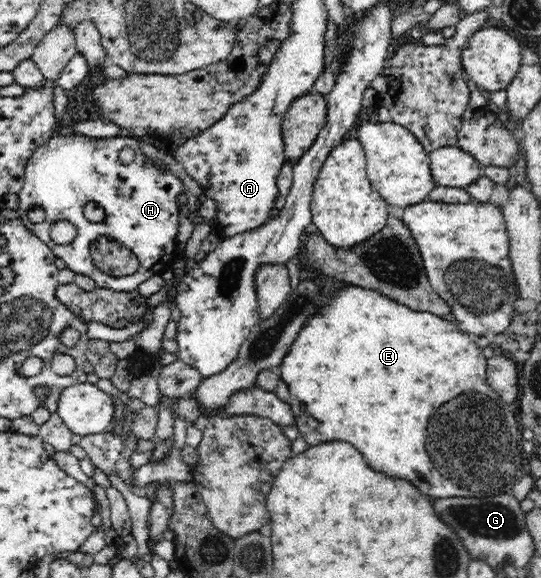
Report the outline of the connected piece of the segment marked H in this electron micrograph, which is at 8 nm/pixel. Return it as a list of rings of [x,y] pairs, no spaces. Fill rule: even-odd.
[[[69,132],[66,134],[54,133],[46,143],[38,146],[27,161],[24,170],[23,187],[16,193],[18,198],[18,208],[16,212],[22,224],[43,241],[56,258],[61,258],[66,262],[66,268],[75,274],[89,276],[96,282],[96,288],[103,290],[113,290],[115,292],[131,292],[137,289],[139,284],[149,280],[151,276],[168,277],[172,264],[176,260],[179,248],[176,242],[177,232],[179,232],[179,196],[185,193],[183,182],[168,169],[151,163],[151,158],[143,153],[143,148],[136,137],[126,133],[111,137],[95,137],[79,132]],[[123,146],[134,149],[136,157],[128,166],[124,166],[117,154]],[[87,202],[94,202],[103,208],[104,218],[99,222],[91,222],[83,213]],[[38,204],[46,212],[46,219],[42,223],[31,223],[27,217],[27,209]],[[67,221],[76,228],[75,238],[69,244],[57,244],[51,238],[51,226],[57,222]],[[109,237],[124,244],[138,258],[139,270],[129,276],[114,277],[105,274],[93,262],[91,257],[91,242],[97,238]]]

